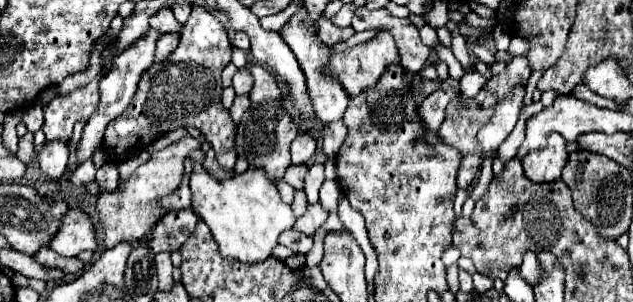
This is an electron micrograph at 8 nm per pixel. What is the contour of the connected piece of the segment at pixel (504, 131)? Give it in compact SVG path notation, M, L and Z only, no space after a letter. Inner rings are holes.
M519 87L515 89L515 93L511 93L511 97L505 97L505 101L497 103L497 109L491 121L483 125L481 131L477 133L477 139L483 147L483 159L497 157L499 145L507 139L507 135L513 131L519 119L519 113L523 109L523 95L525 95L525 89Z

